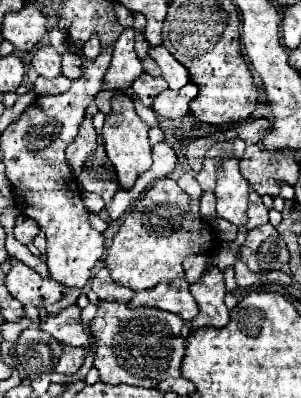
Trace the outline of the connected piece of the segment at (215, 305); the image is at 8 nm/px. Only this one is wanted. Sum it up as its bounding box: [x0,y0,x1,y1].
[190,265,228,329]

